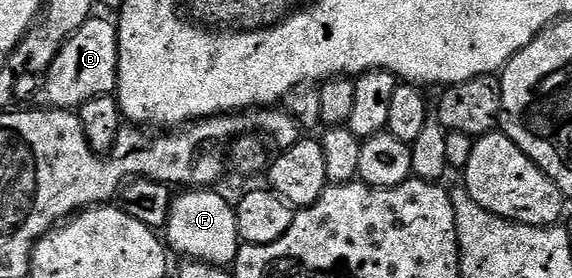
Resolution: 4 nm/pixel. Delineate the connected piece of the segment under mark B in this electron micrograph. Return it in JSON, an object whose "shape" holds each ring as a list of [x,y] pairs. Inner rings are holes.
{"shape":[[[98,16],[88,18],[85,25],[59,49],[42,82],[44,96],[57,110],[74,111],[103,94],[114,95],[119,85],[119,32],[116,23],[106,22]]]}

